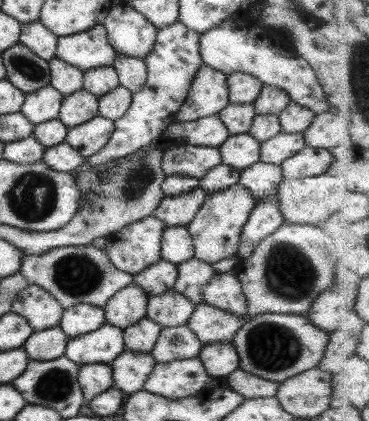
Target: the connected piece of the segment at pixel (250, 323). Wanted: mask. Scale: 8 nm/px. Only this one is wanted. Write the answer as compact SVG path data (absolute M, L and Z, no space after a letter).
M258 314L247 318L230 343L239 359L238 368L266 381L280 383L302 371L316 368L326 349L328 337L305 315Z

